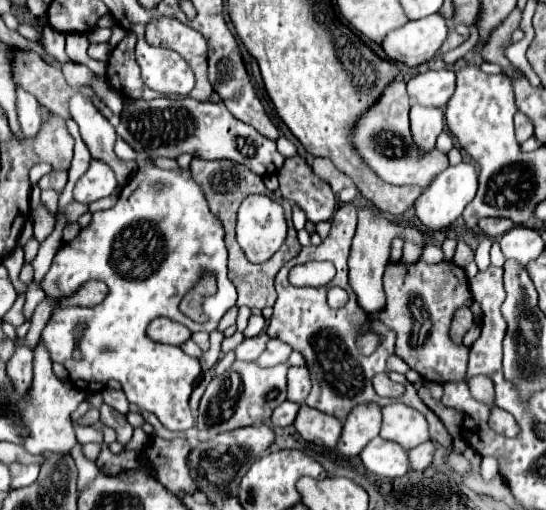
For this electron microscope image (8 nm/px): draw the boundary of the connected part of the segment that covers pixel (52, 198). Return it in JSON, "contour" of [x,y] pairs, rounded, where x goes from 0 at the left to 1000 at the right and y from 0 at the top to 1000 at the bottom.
{"contour":[[[77,375],[73,398],[77,398],[95,422],[103,422],[103,414],[106,414],[106,378],[103,378],[103,375]]]}

